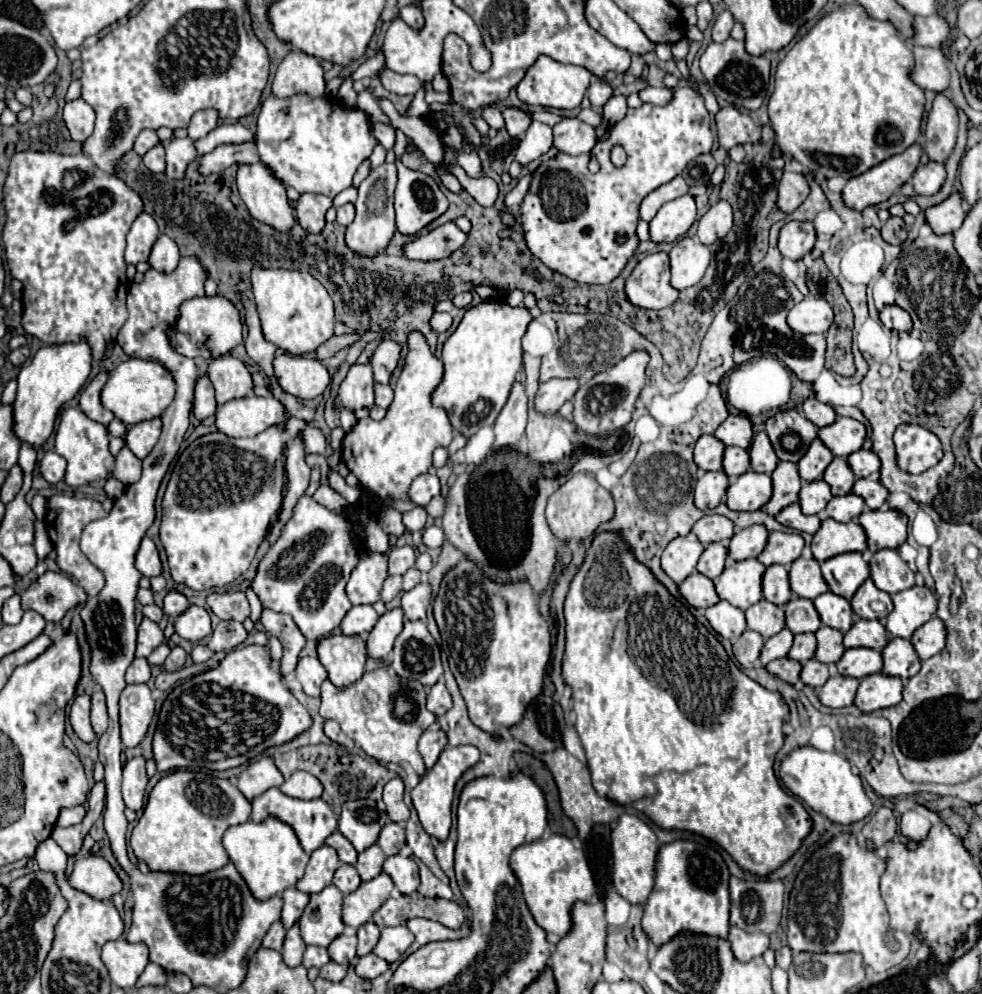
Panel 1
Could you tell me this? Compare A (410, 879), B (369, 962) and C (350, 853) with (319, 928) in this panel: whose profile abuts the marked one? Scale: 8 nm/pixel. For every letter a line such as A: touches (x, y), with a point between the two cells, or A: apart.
A: apart
B: apart
C: apart

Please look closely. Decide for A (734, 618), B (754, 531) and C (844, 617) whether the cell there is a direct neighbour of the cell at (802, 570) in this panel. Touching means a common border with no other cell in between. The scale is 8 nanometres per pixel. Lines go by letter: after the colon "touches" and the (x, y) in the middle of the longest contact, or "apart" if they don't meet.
A: apart
B: apart
C: touches (820, 594)

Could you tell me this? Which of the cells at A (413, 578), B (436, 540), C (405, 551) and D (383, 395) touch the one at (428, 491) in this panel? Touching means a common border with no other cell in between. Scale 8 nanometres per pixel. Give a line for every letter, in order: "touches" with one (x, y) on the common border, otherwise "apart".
A: apart
B: apart
C: apart
D: apart

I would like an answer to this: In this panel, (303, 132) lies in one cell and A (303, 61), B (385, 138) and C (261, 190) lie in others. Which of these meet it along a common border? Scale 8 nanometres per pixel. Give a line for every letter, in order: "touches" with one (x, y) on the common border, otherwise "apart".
A: touches (297, 94)
B: touches (372, 134)
C: touches (273, 174)

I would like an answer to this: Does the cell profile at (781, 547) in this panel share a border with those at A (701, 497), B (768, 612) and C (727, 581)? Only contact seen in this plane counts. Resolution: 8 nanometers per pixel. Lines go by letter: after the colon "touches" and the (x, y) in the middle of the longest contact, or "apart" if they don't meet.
A: apart
B: apart
C: touches (761, 562)

